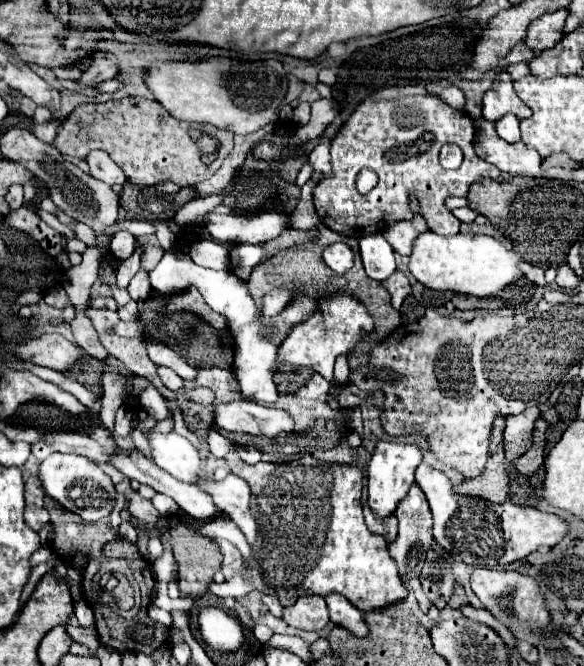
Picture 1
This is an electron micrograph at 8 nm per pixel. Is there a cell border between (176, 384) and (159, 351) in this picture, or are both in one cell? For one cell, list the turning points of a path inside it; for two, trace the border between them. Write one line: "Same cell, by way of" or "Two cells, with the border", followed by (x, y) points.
Two cells, with the border (157, 365), (161, 365), (170, 368), (171, 370), (174, 370), (184, 381)

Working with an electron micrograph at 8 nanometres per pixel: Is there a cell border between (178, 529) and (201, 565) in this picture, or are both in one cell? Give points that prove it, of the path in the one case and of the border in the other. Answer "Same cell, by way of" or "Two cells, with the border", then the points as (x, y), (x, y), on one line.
Same cell, by way of (191, 545)

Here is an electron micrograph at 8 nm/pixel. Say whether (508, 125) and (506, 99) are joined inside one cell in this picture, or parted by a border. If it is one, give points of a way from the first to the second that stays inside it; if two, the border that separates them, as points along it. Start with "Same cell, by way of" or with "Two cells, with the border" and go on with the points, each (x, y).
Two cells, with the border (494, 123), (497, 122), (499, 118), (502, 118), (505, 114), (508, 113), (514, 114), (520, 121)

